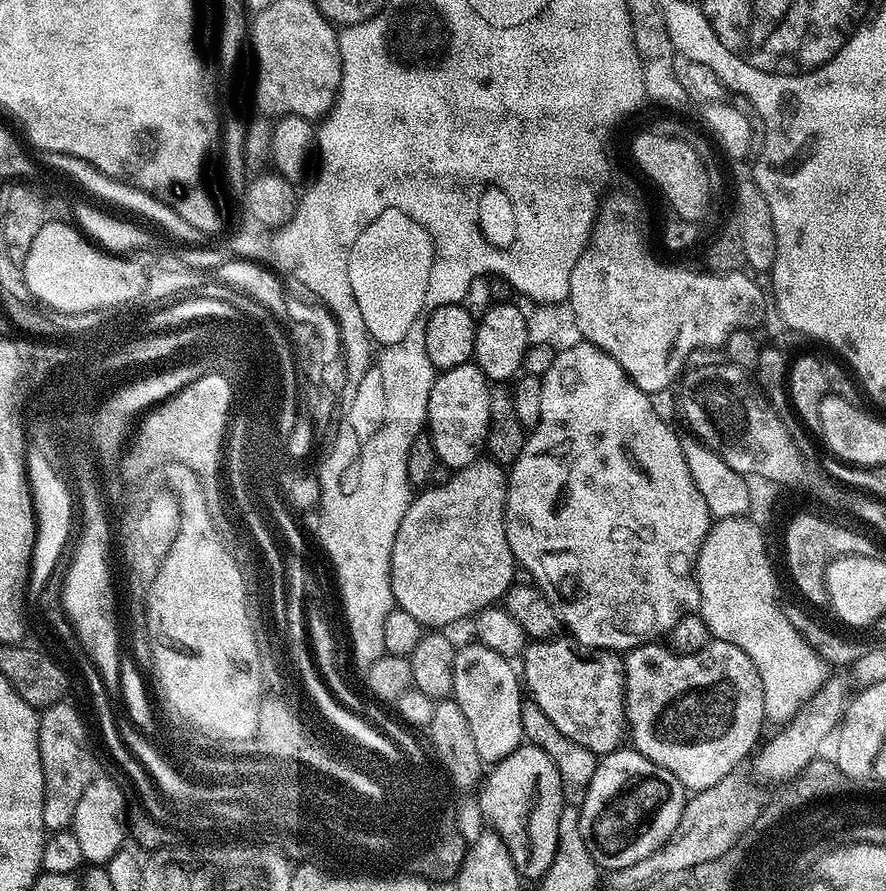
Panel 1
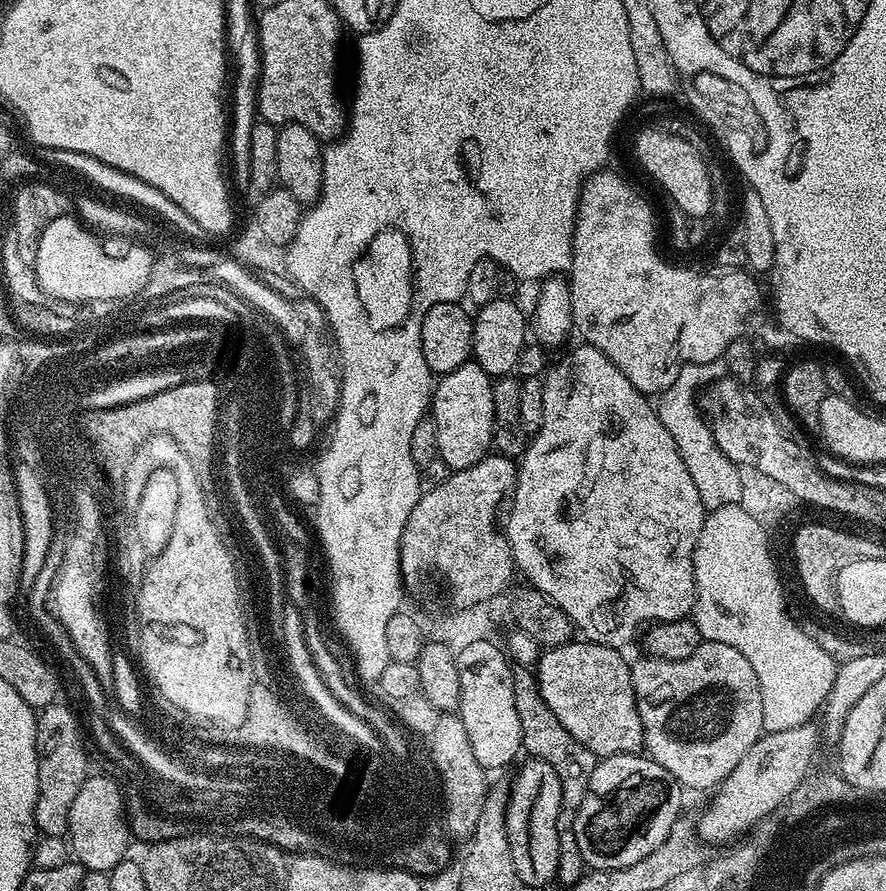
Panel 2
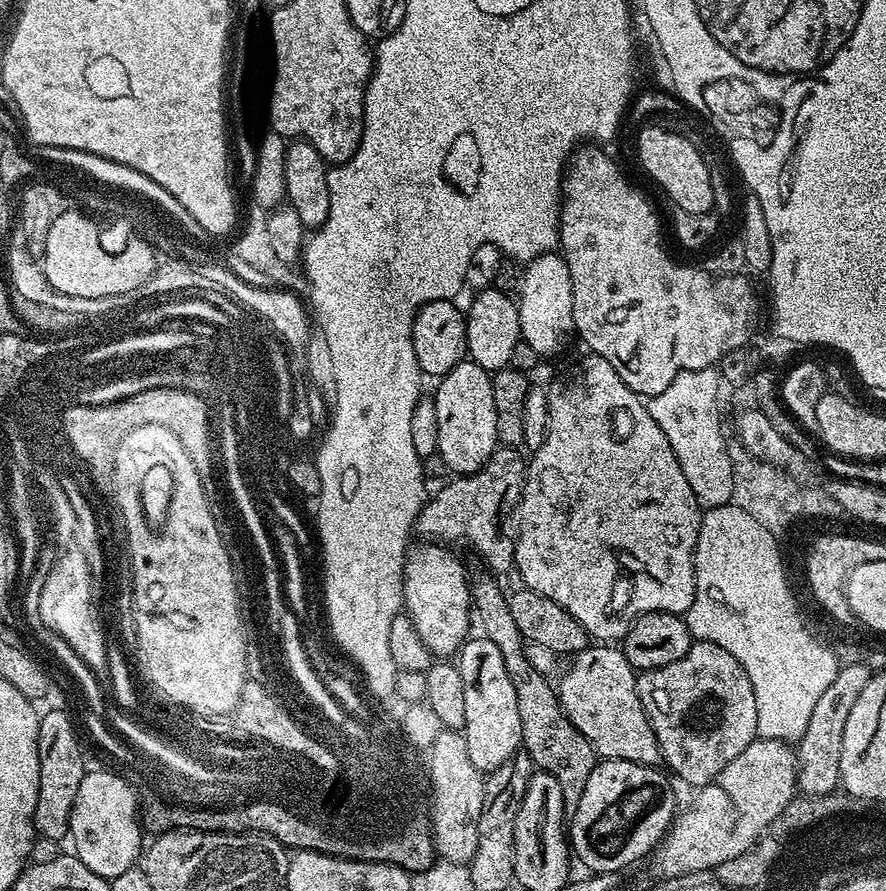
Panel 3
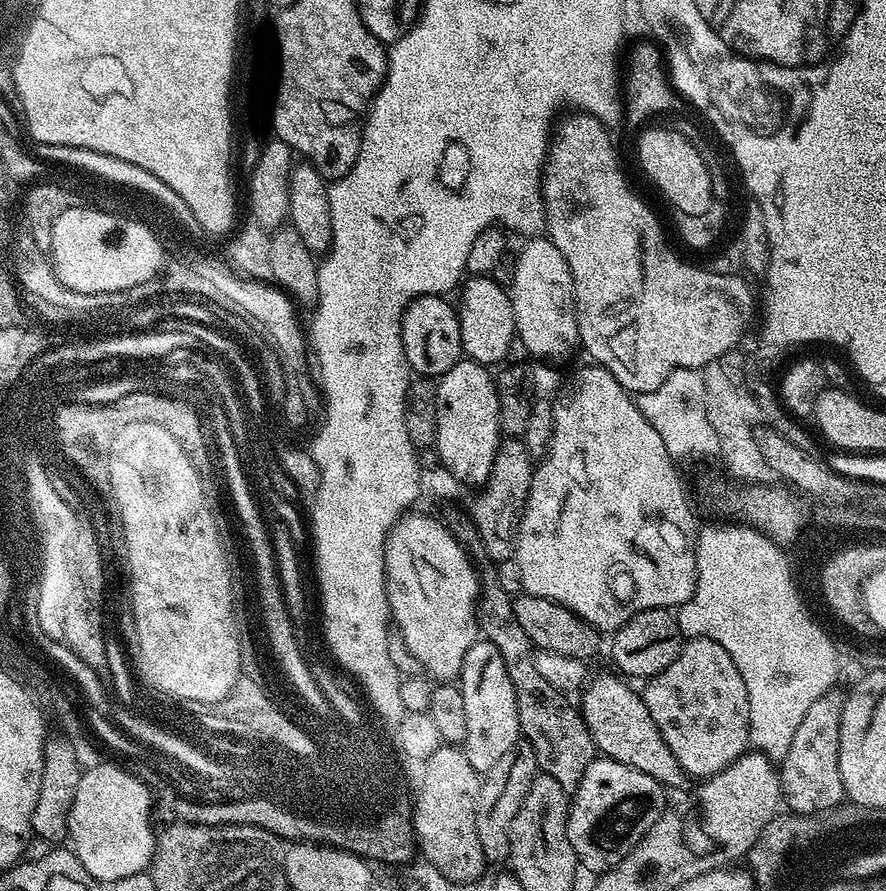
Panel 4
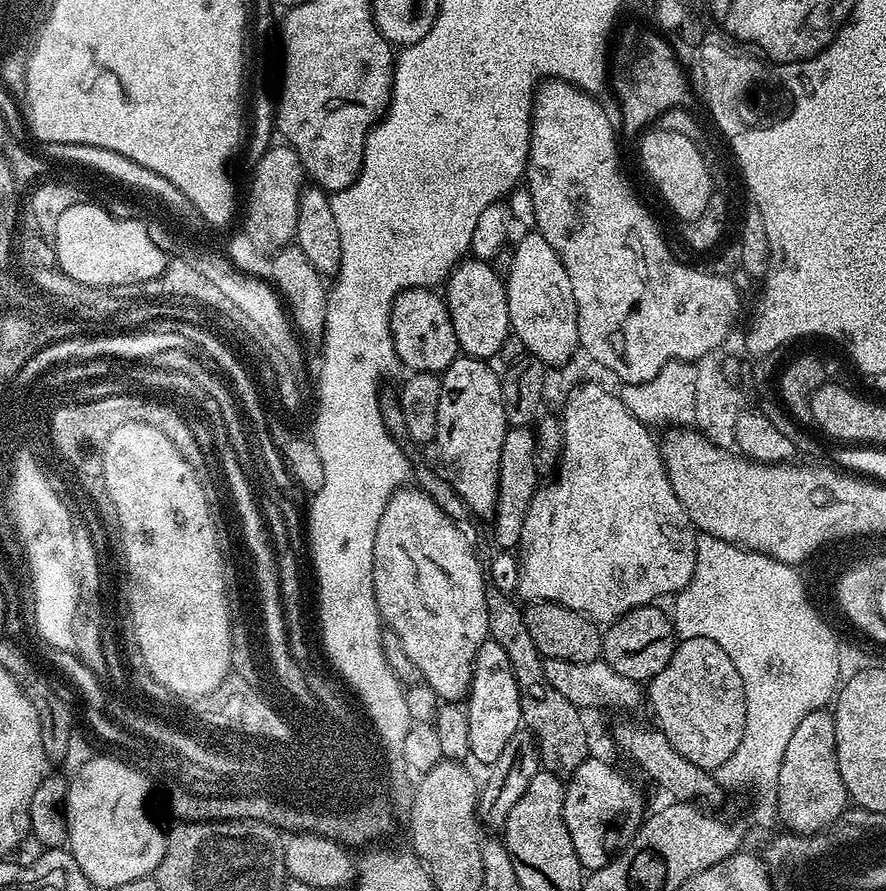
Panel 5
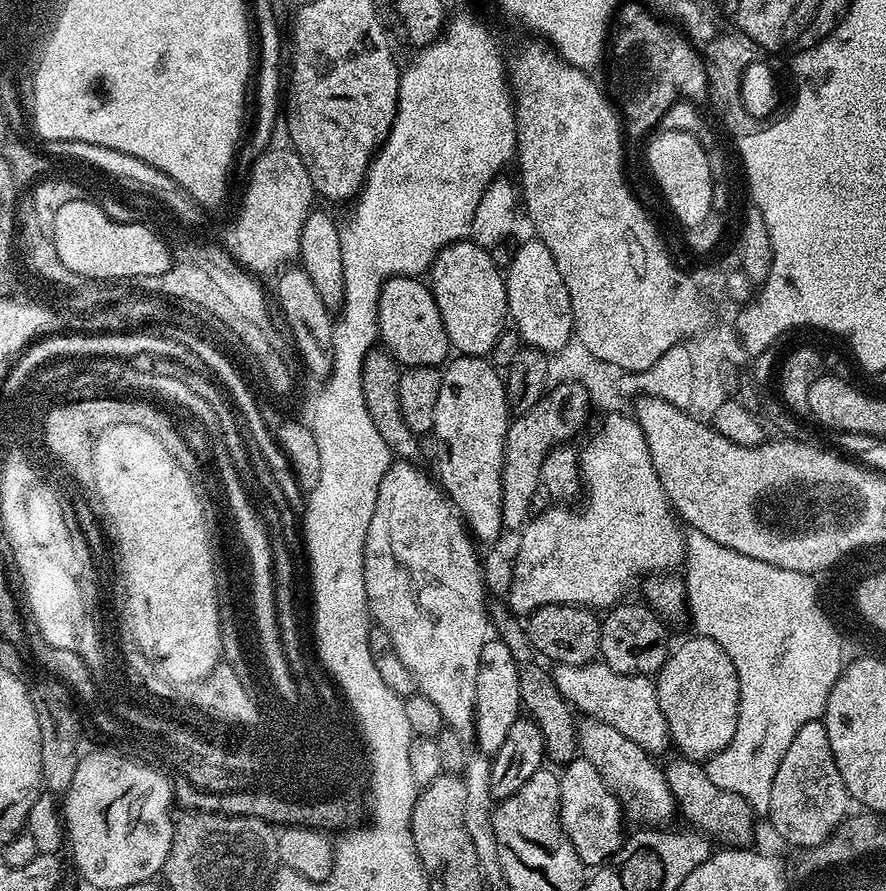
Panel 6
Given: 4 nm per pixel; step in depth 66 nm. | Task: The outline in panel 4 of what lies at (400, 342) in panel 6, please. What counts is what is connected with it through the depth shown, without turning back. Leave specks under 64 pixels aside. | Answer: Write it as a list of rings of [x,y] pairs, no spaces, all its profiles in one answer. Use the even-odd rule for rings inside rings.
[[[443,295],[420,296],[408,303],[402,314],[402,350],[413,373],[420,378],[439,378],[447,374],[462,359],[464,347],[457,309],[447,304]]]

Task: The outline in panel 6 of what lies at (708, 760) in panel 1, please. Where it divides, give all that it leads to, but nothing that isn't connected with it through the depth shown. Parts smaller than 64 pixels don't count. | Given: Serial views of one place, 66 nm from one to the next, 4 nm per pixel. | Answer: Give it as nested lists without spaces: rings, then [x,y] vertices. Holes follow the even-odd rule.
[[[695,634],[689,635],[689,640],[684,640],[680,645],[673,647],[668,653],[667,662],[660,667],[659,672],[655,673],[654,683],[656,685],[656,693],[658,694],[658,706],[662,706],[662,714],[666,718],[668,723],[668,735],[671,743],[676,744],[681,748],[683,755],[687,759],[695,760],[697,762],[706,762],[714,754],[718,754],[725,748],[730,742],[732,737],[732,728],[730,727],[730,714],[736,713],[738,706],[740,705],[740,683],[738,682],[738,674],[736,673],[736,667],[734,662],[730,662],[730,658],[726,654],[726,650],[722,650],[722,646],[718,646],[718,642],[714,642],[710,638],[705,636],[698,636]]]

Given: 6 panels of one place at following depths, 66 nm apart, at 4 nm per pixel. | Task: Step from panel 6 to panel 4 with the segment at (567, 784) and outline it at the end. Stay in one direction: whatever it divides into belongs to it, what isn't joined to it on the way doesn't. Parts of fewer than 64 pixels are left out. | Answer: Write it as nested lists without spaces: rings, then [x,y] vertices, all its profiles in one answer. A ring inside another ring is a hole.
[[[600,756],[593,758],[590,766],[586,766],[586,774],[582,774],[582,780],[571,793],[570,803],[568,805],[568,837],[570,846],[574,846],[574,854],[581,869],[589,868],[592,874],[608,872],[658,822],[658,818],[664,812],[666,801],[664,801],[666,789],[663,784],[659,784],[650,774],[642,774],[642,770],[634,770],[634,766],[623,764],[617,760],[611,760],[609,756]]]

